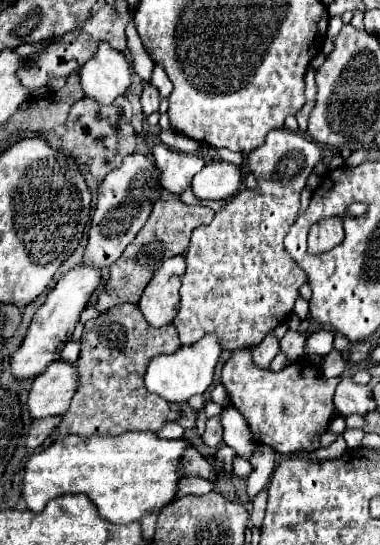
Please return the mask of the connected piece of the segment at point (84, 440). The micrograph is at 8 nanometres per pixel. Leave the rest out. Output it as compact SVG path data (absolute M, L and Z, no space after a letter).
M129 431L127 435L119 437L77 437L67 435L67 439L51 443L41 453L35 453L27 459L25 465L25 479L23 479L23 501L29 511L39 513L47 505L49 499L61 497L65 493L83 493L87 495L99 515L111 523L131 523L139 521L149 511L159 511L175 499L177 481L179 481L179 459L185 451L187 443L181 439L159 439L151 431Z

